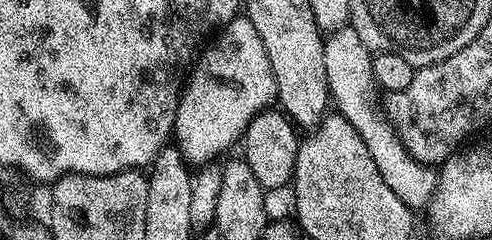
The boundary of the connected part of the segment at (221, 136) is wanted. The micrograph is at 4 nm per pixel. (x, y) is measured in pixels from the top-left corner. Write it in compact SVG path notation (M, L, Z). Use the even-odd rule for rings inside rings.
M246 17L229 21L194 60L179 97L173 143L184 163L214 164L222 151L242 140L247 126L276 102L278 93L269 53L265 53L265 44L257 29L253 29L253 21Z

